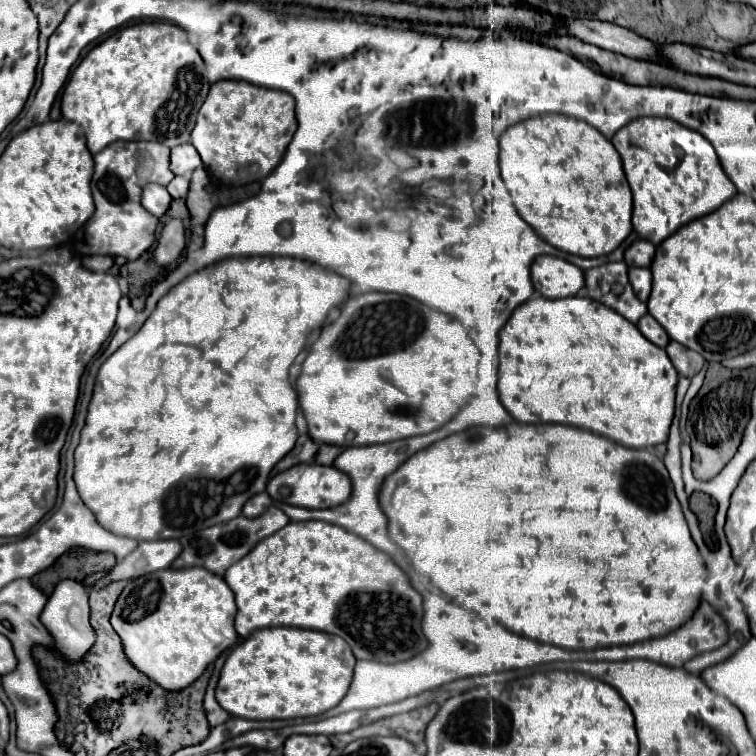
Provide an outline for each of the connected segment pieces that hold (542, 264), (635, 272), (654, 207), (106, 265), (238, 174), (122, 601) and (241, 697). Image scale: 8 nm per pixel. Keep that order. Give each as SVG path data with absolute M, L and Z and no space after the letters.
M553 255L537 257L531 267L531 279L535 291L545 299L563 299L577 295L585 287L583 271Z
M631 267L629 269L629 279L631 279L631 285L635 289L635 295L641 301L647 301L649 295L651 295L651 283L653 283L651 269L647 269L647 267Z
M635 119L619 129L611 141L621 155L633 191L633 227L641 239L655 245L663 243L667 235L673 235L681 225L695 221L695 217L715 211L737 193L711 143L673 119Z
M107 255L83 257L83 267L91 269L91 271L109 271L111 265L113 265L113 257L107 257Z
M225 79L211 85L209 95L199 109L191 143L215 179L245 185L265 179L281 163L295 131L295 99L289 93L239 79Z
M203 567L165 569L137 577L125 585L111 615L111 625L123 639L127 657L141 673L151 677L167 691L181 691L191 685L207 669L209 663L213 663L227 647L237 641L237 631L233 629L235 613L235 595L223 577L213 575Z
M297 627L259 629L227 657L215 697L227 713L243 719L315 717L347 695L355 661L347 641L337 635Z

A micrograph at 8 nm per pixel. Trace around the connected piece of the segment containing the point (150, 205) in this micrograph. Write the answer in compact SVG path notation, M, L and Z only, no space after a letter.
M149 183L145 189L143 189L143 199L141 199L143 207L153 213L155 217L161 217L167 209L169 209L169 203L171 203L171 195L167 193L167 187L163 185L157 185L157 183Z

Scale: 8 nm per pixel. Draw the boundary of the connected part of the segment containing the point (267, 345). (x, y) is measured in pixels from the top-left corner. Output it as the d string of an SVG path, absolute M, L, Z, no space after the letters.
M235 257L235 261L219 261L211 269L199 269L191 277L185 277L175 285L155 307L143 327L121 345L99 369L93 399L89 403L89 413L85 427L81 431L81 441L75 449L75 485L83 503L95 513L97 521L111 533L121 537L131 537L137 541L147 539L181 539L187 533L207 529L207 525L219 525L223 521L241 515L241 509L249 497L265 491L271 469L295 447L299 437L295 427L295 417L299 409L297 391L289 379L289 367L297 355L305 349L307 335L313 329L323 327L331 309L341 307L351 295L351 283L329 269L315 265L311 261L295 257Z

